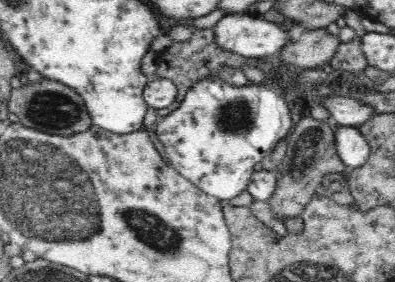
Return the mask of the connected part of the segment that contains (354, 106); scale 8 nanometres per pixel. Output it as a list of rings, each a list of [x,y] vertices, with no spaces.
[[[343,96],[324,97],[321,100],[323,102],[320,105],[331,114],[339,125],[356,128],[359,123],[369,118],[369,115],[375,113],[372,106],[365,106],[355,99],[351,100]]]

